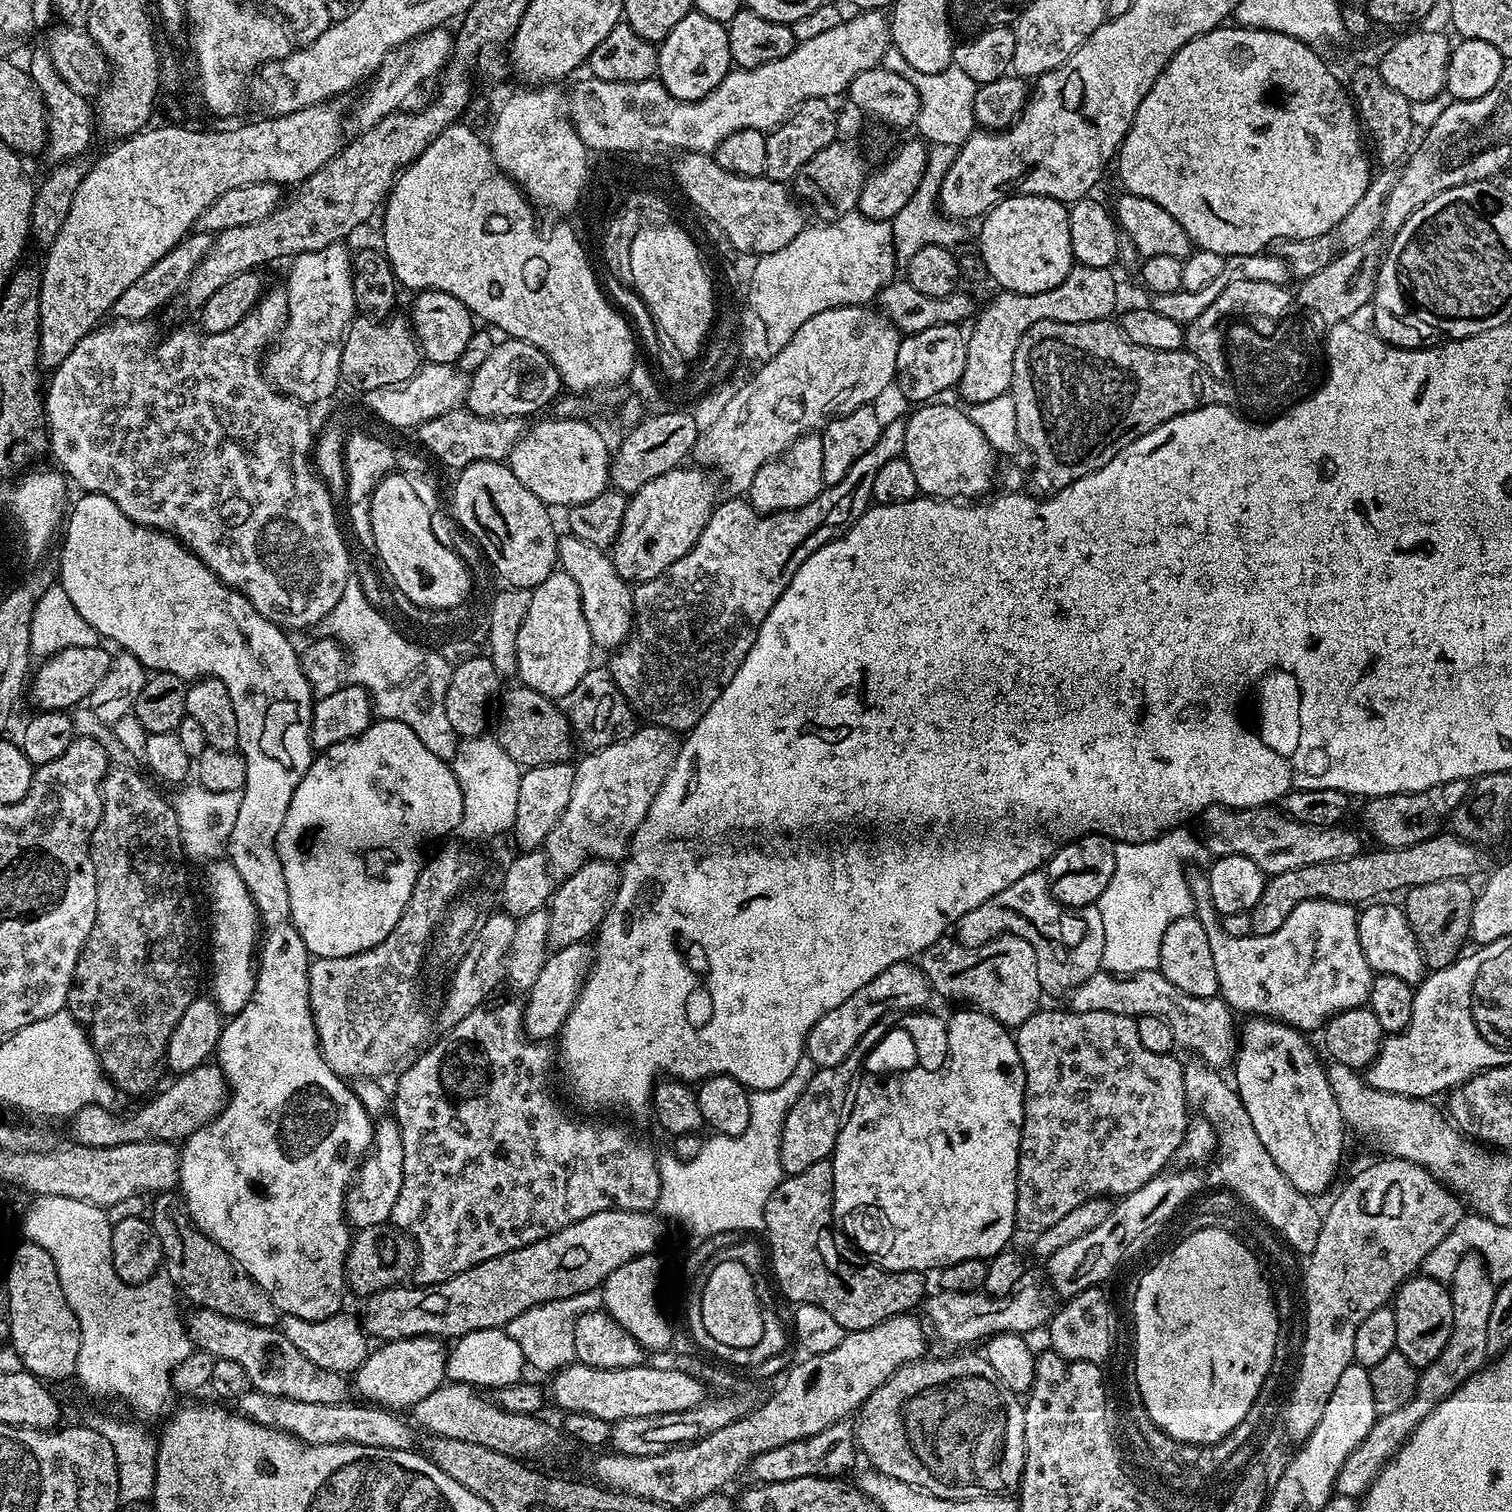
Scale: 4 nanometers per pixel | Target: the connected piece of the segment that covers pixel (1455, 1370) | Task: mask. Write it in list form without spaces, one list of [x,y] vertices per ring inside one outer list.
[[[1470,1251],[1460,1257],[1450,1281],[1452,1305],[1454,1306],[1452,1333],[1442,1354],[1438,1354],[1438,1358],[1434,1358],[1434,1362],[1430,1362],[1430,1366],[1426,1366],[1417,1375],[1414,1398],[1410,1398],[1410,1402],[1406,1402],[1406,1406],[1394,1410],[1394,1414],[1376,1416],[1373,1419],[1370,1434],[1364,1435],[1357,1443],[1354,1454],[1350,1454],[1350,1458],[1346,1458],[1346,1462],[1342,1462],[1342,1470],[1338,1470],[1336,1479],[1335,1495],[1363,1497],[1384,1465],[1396,1455],[1398,1449],[1407,1440],[1408,1435],[1450,1393],[1455,1392],[1472,1373],[1480,1371],[1485,1363],[1484,1356],[1489,1355],[1490,1310],[1494,1310],[1497,1287],[1497,1281],[1480,1253]]]

